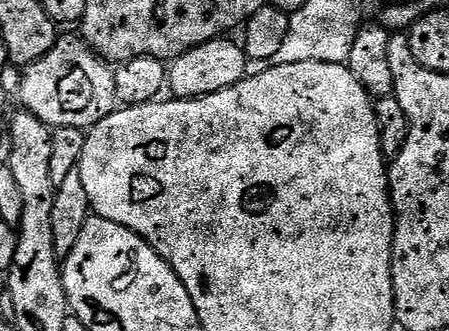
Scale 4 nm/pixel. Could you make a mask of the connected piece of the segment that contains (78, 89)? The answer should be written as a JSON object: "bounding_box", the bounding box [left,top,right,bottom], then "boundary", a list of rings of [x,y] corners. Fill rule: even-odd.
{"bounding_box":[16,35,119,130],"boundary":[[[62,35],[47,54],[34,64],[24,65],[21,89],[16,99],[24,111],[35,114],[50,129],[75,126],[88,130],[119,107],[115,90],[115,68],[85,43],[80,35]]]}

